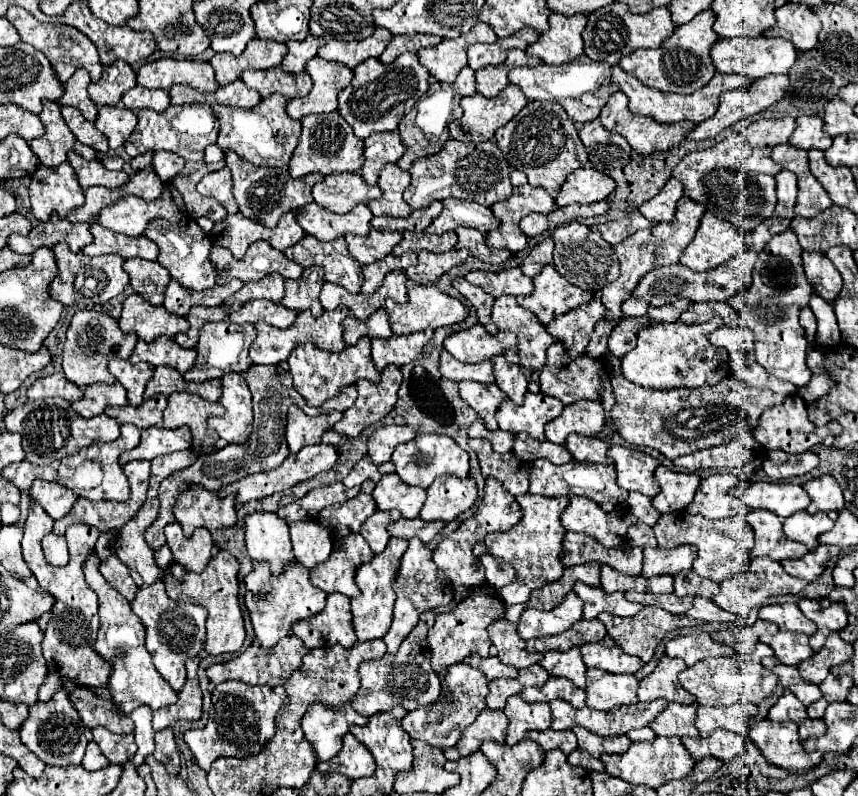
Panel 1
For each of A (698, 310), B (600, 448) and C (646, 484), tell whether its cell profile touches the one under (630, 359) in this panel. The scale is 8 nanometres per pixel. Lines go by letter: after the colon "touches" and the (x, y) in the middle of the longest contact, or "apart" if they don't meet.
A: touches (703, 322)
B: apart
C: apart

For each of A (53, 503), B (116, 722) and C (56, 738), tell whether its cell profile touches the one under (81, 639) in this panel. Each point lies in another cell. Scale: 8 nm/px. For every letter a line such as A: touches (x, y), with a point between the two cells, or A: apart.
A: touches (43, 509)
B: touches (91, 687)
C: touches (52, 697)

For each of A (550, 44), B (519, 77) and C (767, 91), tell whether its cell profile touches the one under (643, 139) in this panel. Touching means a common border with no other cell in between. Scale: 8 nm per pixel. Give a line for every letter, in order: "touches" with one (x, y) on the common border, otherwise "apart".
A: apart
B: touches (606, 103)
C: touches (689, 131)

